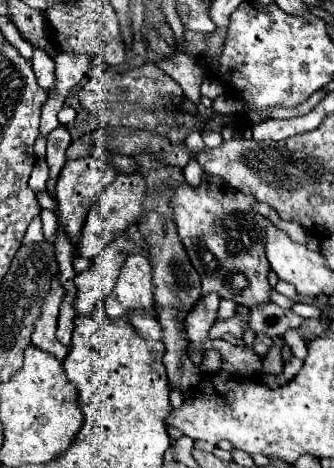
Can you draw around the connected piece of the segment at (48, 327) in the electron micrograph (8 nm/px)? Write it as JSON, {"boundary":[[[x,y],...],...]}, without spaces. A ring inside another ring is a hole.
{"boundary":[[[55,274],[51,278],[51,290],[43,300],[43,308],[39,314],[39,320],[35,320],[35,330],[31,336],[31,342],[47,352],[51,352],[59,362],[65,360],[67,348],[55,338],[55,328],[57,328],[57,316],[59,316],[59,304],[65,296],[65,288],[59,284],[59,276]]]}

